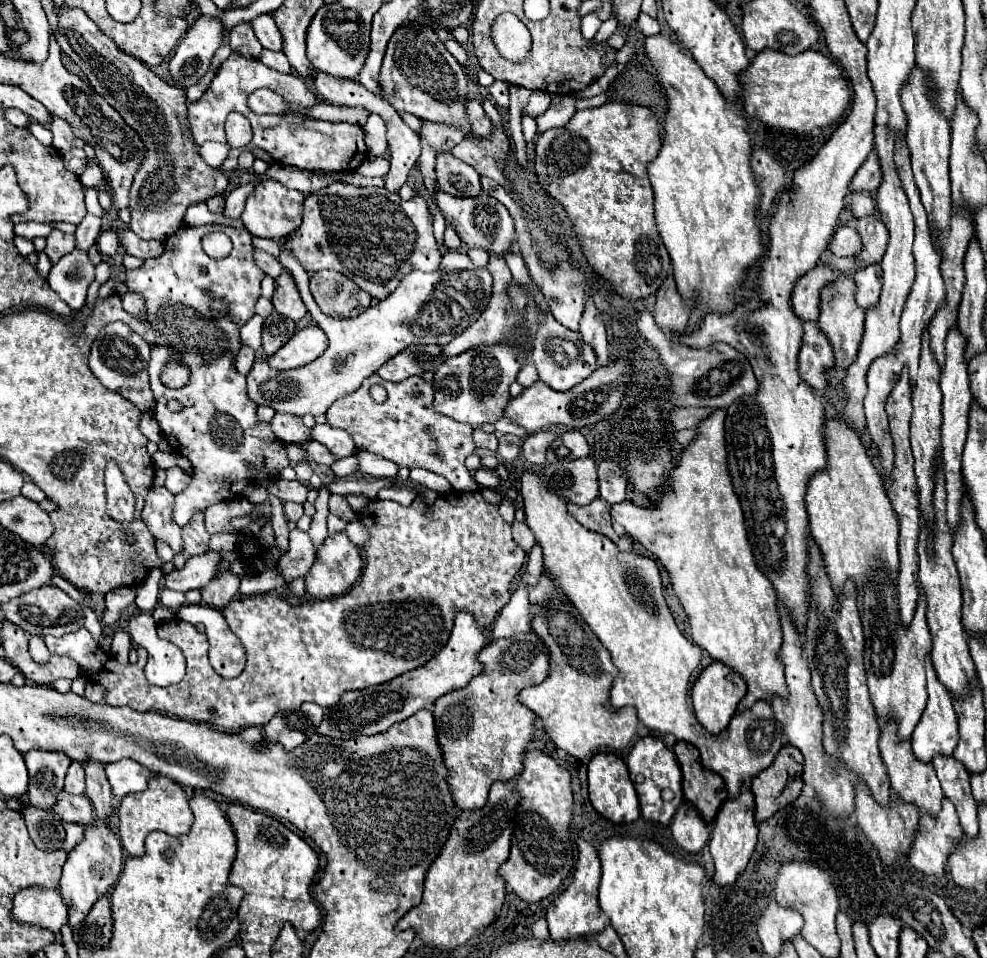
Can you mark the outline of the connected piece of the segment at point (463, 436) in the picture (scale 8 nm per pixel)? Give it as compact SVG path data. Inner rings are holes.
M372 374L362 382L362 386L350 394L338 398L326 412L328 424L344 428L356 442L356 446L366 448L368 452L380 454L386 460L396 462L406 468L424 468L434 474L444 476L456 492L476 491L478 484L472 480L468 468L464 466L466 456L474 452L472 426L458 424L452 418L440 416L432 408L434 390L432 384L424 382L422 376L406 378L404 382L392 384L382 380L378 374ZM380 384L388 390L388 400L376 404L370 398L370 386Z

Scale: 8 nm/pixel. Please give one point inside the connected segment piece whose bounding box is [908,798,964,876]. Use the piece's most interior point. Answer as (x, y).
(936, 838)

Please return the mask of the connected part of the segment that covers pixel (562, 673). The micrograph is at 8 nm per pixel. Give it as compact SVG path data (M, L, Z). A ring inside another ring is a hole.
M542 570L536 586L526 586L532 602L530 630L538 634L550 652L550 674L546 682L524 688L520 702L528 706L542 722L552 742L578 760L590 760L598 752L626 754L636 738L636 710L614 708L608 700L608 680L618 676L610 652L598 642L572 602L558 590L558 584Z

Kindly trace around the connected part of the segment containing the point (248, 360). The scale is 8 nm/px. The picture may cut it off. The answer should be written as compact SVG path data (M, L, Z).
M242 346L240 354L236 356L236 370L246 376L250 372L252 364L254 364L254 350L250 350L248 346Z

